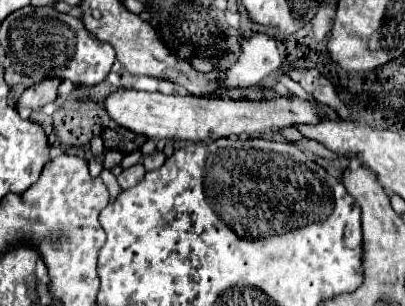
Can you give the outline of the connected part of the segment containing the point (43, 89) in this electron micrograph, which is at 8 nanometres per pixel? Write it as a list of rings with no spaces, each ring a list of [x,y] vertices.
[[[44,80],[44,82],[38,82],[38,84],[30,86],[30,88],[26,88],[26,92],[18,100],[18,108],[40,110],[48,102],[54,102],[56,96],[58,96],[60,82],[62,80]]]

